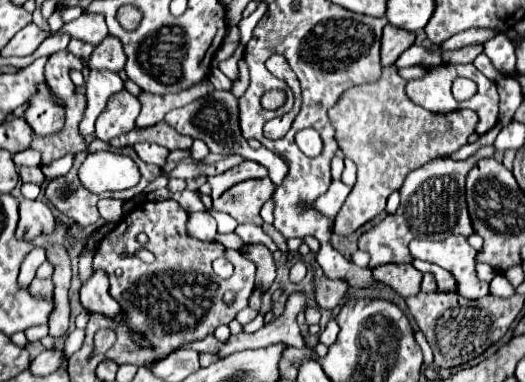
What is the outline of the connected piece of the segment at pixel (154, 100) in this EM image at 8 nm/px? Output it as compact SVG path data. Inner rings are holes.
M204 79L198 85L182 91L182 93L174 93L174 95L154 95L154 93L146 93L142 91L138 95L138 101L142 103L142 111L138 117L138 127L150 127L158 121L164 119L164 115L176 107L188 105L198 97L204 97L210 91L210 81Z

